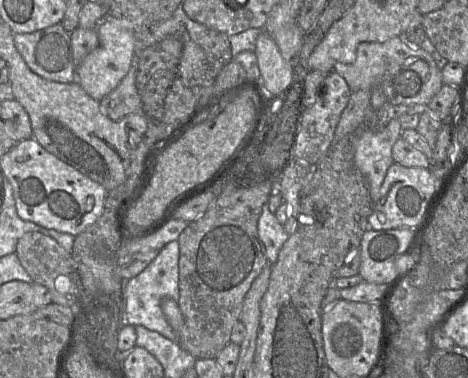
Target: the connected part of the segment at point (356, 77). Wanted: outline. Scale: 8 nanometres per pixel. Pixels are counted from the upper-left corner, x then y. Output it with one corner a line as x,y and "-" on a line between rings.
401,36
384,42
360,43
354,62
338,62
332,71
347,82
351,92
380,87
387,102
394,105
428,105
443,85
442,72
432,56
421,47
408,44

